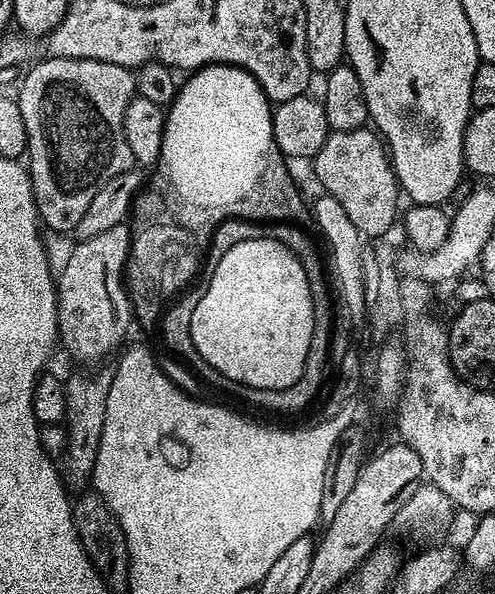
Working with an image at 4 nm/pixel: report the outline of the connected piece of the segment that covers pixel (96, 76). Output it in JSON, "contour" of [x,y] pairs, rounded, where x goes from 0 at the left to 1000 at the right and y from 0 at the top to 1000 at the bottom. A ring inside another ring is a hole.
{"contour":[[[91,96],[87,103],[75,111],[55,113],[57,126],[36,157],[57,231],[53,285],[65,295],[65,322],[73,327],[83,375],[95,386],[99,380],[105,387],[145,391],[158,370],[166,370],[174,350],[182,350],[182,337],[198,330],[214,303],[230,303],[230,296],[269,285],[263,242],[255,242],[251,227],[251,185],[263,168],[277,163],[275,128],[257,111],[206,101]]]}

